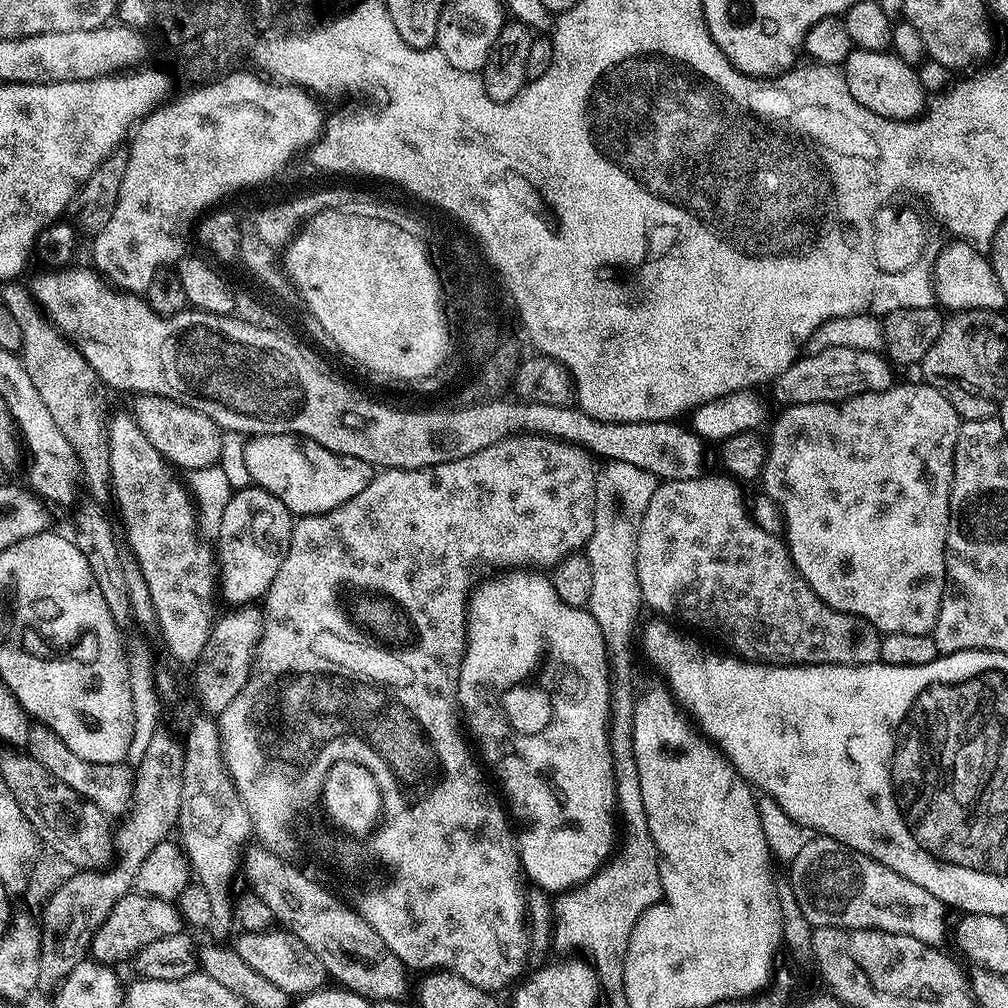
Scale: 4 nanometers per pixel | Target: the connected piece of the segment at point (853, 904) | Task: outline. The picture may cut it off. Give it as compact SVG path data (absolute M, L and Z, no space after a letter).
M813 835L798 850L798 854L790 862L790 875L794 894L797 895L798 905L801 906L806 921L813 928L873 928L894 934L906 934L910 938L918 938L918 942L926 942L933 946L943 945L944 935L949 935L949 909L930 890L922 890L910 878L902 878L902 874L894 874L890 866L882 866L865 852L854 850L842 842L829 836Z

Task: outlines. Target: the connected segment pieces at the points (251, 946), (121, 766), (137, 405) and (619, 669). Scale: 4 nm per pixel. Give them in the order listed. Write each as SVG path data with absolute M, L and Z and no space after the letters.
M283 930L240 932L237 937L234 949L243 962L251 969L258 970L267 981L274 982L274 986L288 992L292 998L325 987L326 973L322 962L318 962L318 954L314 954L314 950L310 950L310 946L306 946L306 942L299 940L294 933Z
M39 722L33 723L28 730L25 751L32 759L48 769L60 782L68 784L84 799L88 799L102 809L110 818L123 817L130 809L135 771L125 761L118 763L90 763L78 757L53 731Z
M137 395L130 408L131 415L135 416L136 424L146 434L150 446L158 450L169 465L177 464L180 468L192 471L198 468L211 468L219 465L220 455L224 452L222 430L206 414L198 414L185 404L174 402L165 396Z
M622 460L605 463L596 477L596 503L592 505L592 533L586 545L592 581L588 613L598 622L608 651L610 675L617 685L632 676L632 635L637 635L636 619L646 592L640 589L640 572L636 569L636 539L640 536L640 519L657 499L658 481L654 474Z

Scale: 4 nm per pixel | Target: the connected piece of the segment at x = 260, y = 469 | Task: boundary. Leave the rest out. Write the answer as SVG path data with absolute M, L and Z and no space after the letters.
M294 434L253 436L244 448L244 468L253 485L278 498L293 517L329 512L358 494L368 484L366 466L358 458L326 450L318 442Z

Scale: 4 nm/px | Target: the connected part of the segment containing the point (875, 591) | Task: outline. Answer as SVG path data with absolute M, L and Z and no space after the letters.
M900 382L893 383L891 388L882 390L881 392L867 392L866 394L858 394L849 400L839 402L825 402L822 404L792 404L781 414L780 417L773 419L770 424L772 428L772 436L768 440L768 458L764 467L764 475L762 477L763 491L766 495L779 505L784 514L784 526L786 529L786 543L788 552L792 556L792 561L796 563L796 569L804 576L804 581L811 586L814 594L818 594L824 602L839 612L848 612L852 616L860 616L863 620L869 620L875 628L882 634L897 632L898 634L929 634L932 627L936 625L938 618L938 610L942 606L942 598L944 597L944 584L948 581L948 571L946 570L946 538L948 537L948 519L950 518L950 490L952 489L952 475L954 474L954 450L958 442L958 430L962 423L960 415L954 410L954 406L950 406L950 402L939 392L932 384L923 382Z

